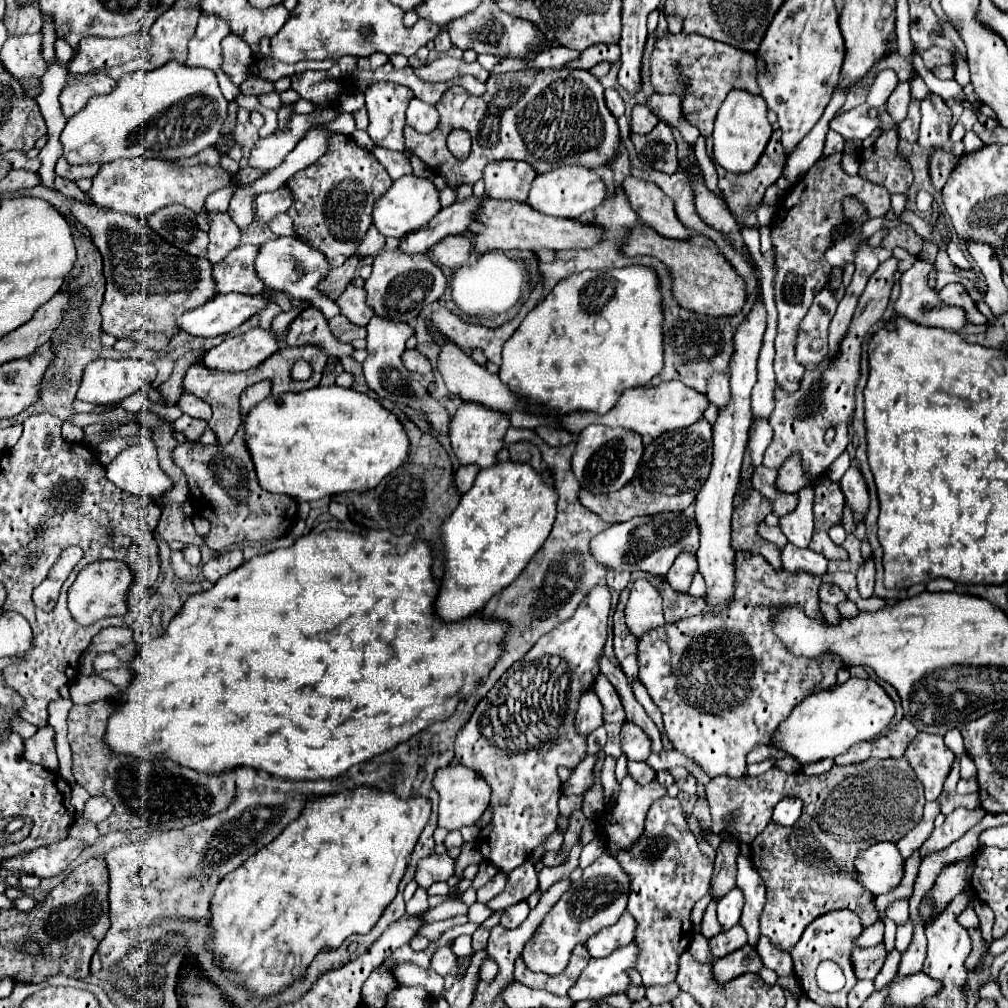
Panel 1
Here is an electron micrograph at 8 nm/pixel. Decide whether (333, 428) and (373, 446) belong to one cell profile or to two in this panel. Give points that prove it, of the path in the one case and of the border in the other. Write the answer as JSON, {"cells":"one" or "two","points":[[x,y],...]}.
{"cells":"one","points":[[355,428]]}

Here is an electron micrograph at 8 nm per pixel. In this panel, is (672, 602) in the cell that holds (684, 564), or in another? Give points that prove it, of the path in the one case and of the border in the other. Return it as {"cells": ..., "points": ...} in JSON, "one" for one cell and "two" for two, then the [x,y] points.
{"cells":"two","points":[[666,578],[666,580],[669,582],[669,585],[671,585],[671,587],[677,593],[687,592]]}

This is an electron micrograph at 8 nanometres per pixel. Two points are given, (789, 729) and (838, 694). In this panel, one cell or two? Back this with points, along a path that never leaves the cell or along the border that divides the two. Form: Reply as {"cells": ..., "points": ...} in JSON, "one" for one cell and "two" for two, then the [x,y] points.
{"cells":"one","points":[[816,722]]}

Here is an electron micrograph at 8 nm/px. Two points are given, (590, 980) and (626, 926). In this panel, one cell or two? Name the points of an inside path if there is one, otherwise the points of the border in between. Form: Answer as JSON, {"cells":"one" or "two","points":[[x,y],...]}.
{"cells":"two","points":[[592,958],[606,957],[607,955],[613,953],[615,949],[620,949],[622,946],[628,945],[631,941],[635,940]]}

